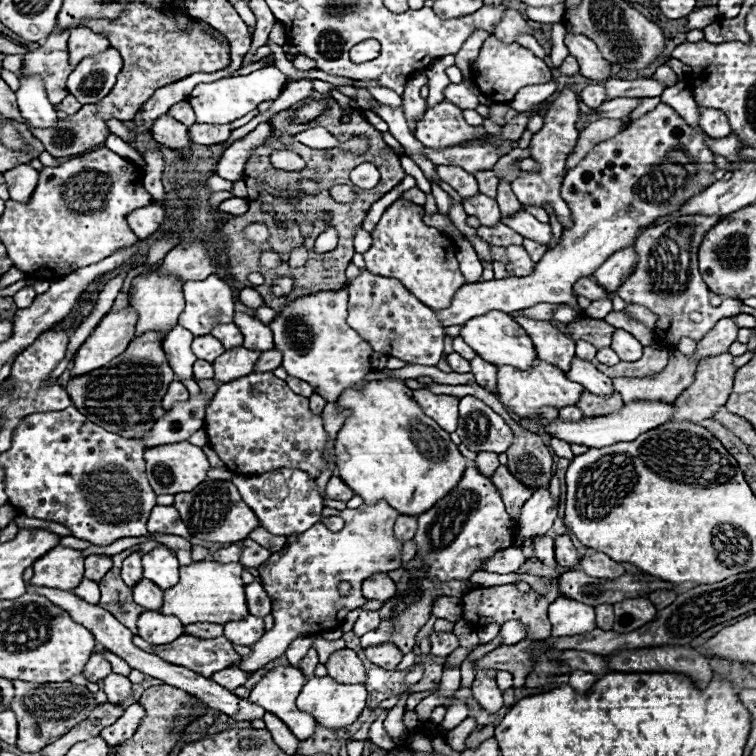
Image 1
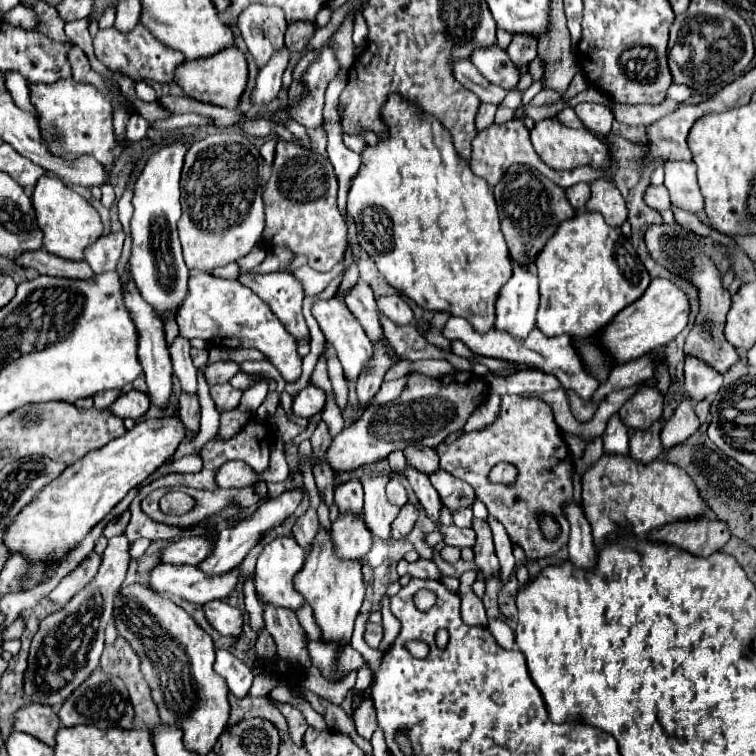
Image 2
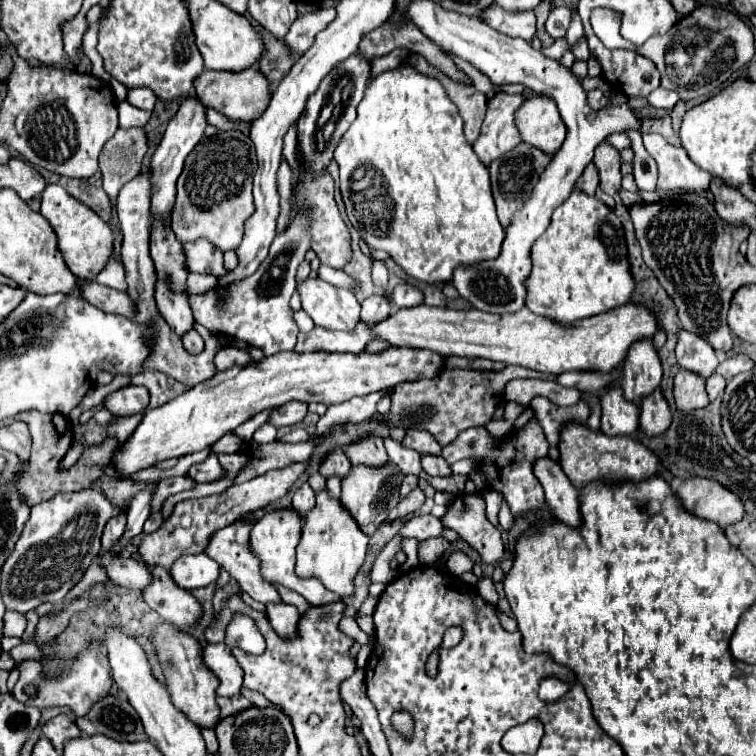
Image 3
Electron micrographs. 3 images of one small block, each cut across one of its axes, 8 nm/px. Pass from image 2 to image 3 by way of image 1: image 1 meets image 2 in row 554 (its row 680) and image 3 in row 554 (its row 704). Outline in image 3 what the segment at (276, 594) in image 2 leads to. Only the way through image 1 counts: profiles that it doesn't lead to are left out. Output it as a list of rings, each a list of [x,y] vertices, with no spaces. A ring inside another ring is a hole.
[[[294,508],[270,510],[254,524],[250,538],[254,544],[254,552],[258,552],[258,556],[262,556],[262,576],[266,576],[268,582],[276,582],[276,584],[282,584],[282,586],[298,592],[312,606],[342,601],[340,596],[334,592],[328,592],[318,582],[318,578],[300,578],[294,572],[294,568],[296,568],[296,546],[300,542],[300,526],[302,526],[302,516]]]

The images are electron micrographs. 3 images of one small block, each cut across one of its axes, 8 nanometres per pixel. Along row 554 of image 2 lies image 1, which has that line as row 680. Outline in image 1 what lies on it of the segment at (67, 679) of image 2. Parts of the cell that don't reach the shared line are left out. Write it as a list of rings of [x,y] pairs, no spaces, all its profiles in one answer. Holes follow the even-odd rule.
[[[112,672],[104,678],[104,692],[108,694],[110,704],[122,704],[132,692],[132,682],[126,676],[118,676]]]

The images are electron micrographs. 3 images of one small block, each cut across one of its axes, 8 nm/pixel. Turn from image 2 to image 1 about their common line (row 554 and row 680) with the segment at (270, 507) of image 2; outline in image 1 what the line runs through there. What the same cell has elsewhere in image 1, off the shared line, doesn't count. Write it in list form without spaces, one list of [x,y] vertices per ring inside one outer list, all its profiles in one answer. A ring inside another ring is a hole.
[[[226,668],[222,672],[214,672],[214,676],[210,676],[210,680],[214,680],[216,684],[222,684],[226,690],[236,690],[238,686],[242,686],[246,682],[250,674],[238,670],[238,668]]]

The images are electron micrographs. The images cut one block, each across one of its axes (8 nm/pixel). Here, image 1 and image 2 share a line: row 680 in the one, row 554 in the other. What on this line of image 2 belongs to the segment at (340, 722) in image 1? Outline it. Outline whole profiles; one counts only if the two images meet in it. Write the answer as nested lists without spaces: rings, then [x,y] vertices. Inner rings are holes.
[[[324,526],[318,528],[314,542],[308,550],[308,556],[304,560],[304,566],[294,576],[294,588],[314,608],[316,622],[322,628],[322,640],[346,644],[352,636],[354,620],[360,612],[364,592],[366,592],[366,584],[364,584],[364,578],[362,578],[362,562],[338,558],[332,536]]]

